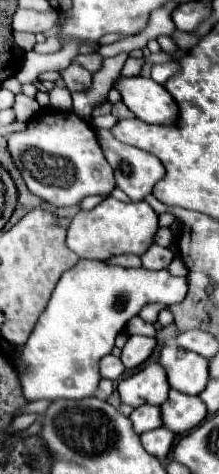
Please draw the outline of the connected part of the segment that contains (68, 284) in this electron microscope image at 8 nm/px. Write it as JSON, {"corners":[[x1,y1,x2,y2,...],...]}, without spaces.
{"corners":[[80,260,62,274,48,306,24,344,22,360,30,370,20,374,24,398,32,402,94,396,100,382,98,360,112,352,114,338,124,330,126,322,146,304,170,306,180,302,186,290,186,278,172,276,168,270,152,272,146,268,110,266,102,260]]}

